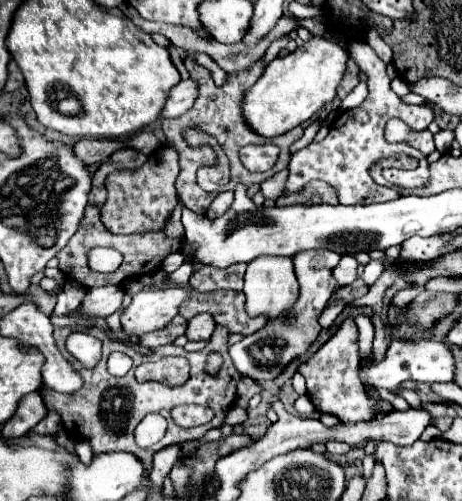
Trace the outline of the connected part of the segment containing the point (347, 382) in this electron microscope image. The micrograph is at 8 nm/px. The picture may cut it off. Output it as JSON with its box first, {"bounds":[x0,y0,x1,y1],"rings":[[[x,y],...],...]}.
{"bounds":[299,315,393,423],"rings":[[[349,315],[343,319],[343,323],[337,327],[337,331],[329,337],[327,343],[319,347],[319,351],[305,363],[299,365],[299,373],[307,381],[307,397],[321,413],[331,413],[339,417],[343,423],[355,423],[355,421],[369,421],[373,415],[390,413],[393,406],[385,400],[375,400],[369,397],[361,385],[359,371],[361,371],[361,355],[359,355],[359,333],[355,319]]]}

